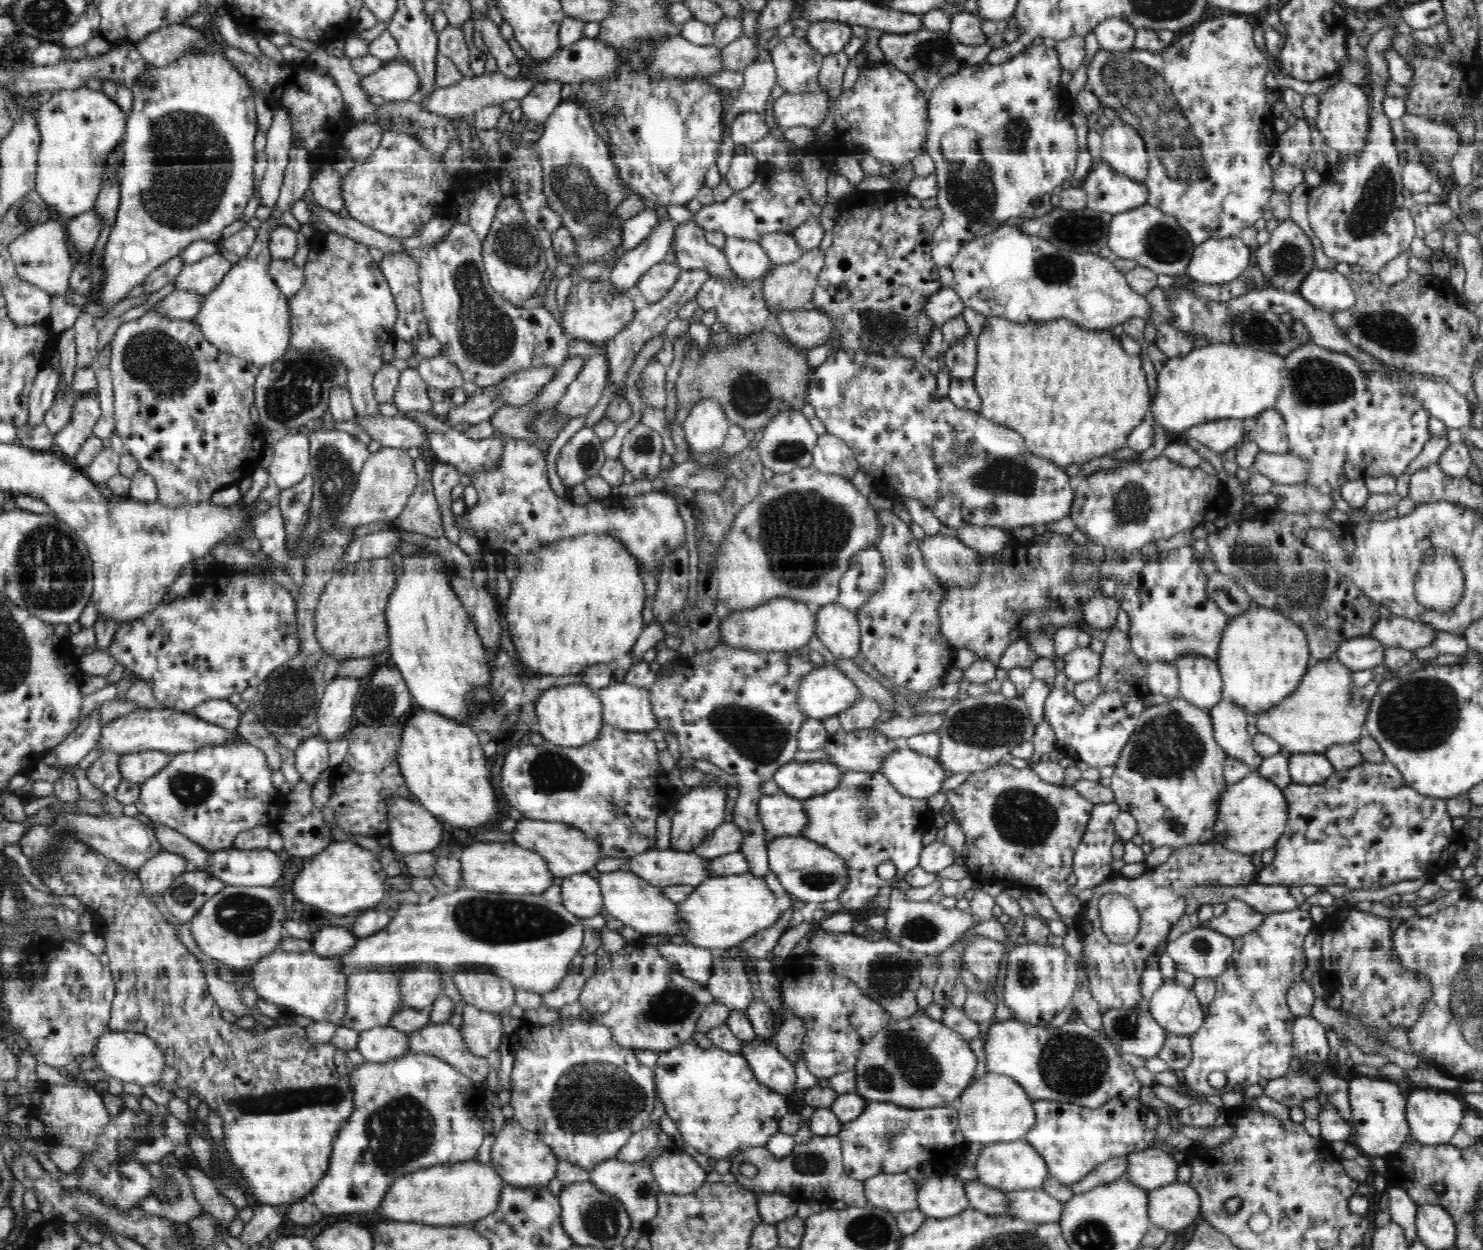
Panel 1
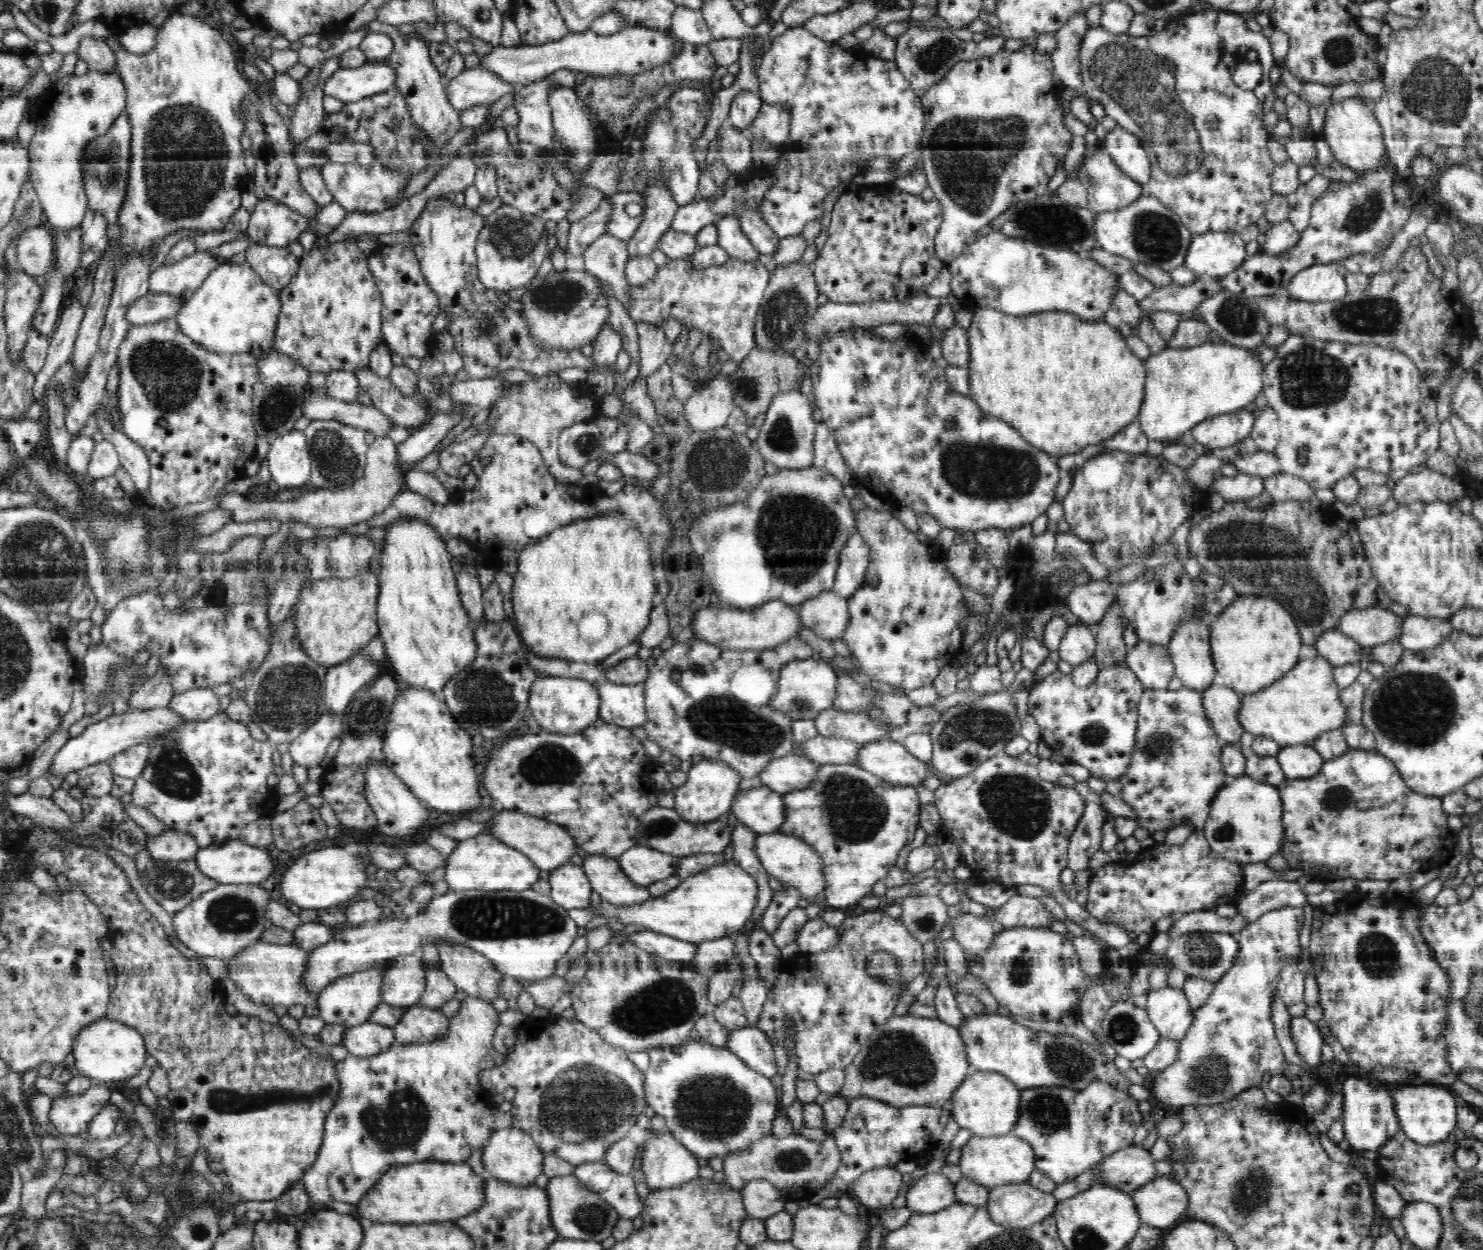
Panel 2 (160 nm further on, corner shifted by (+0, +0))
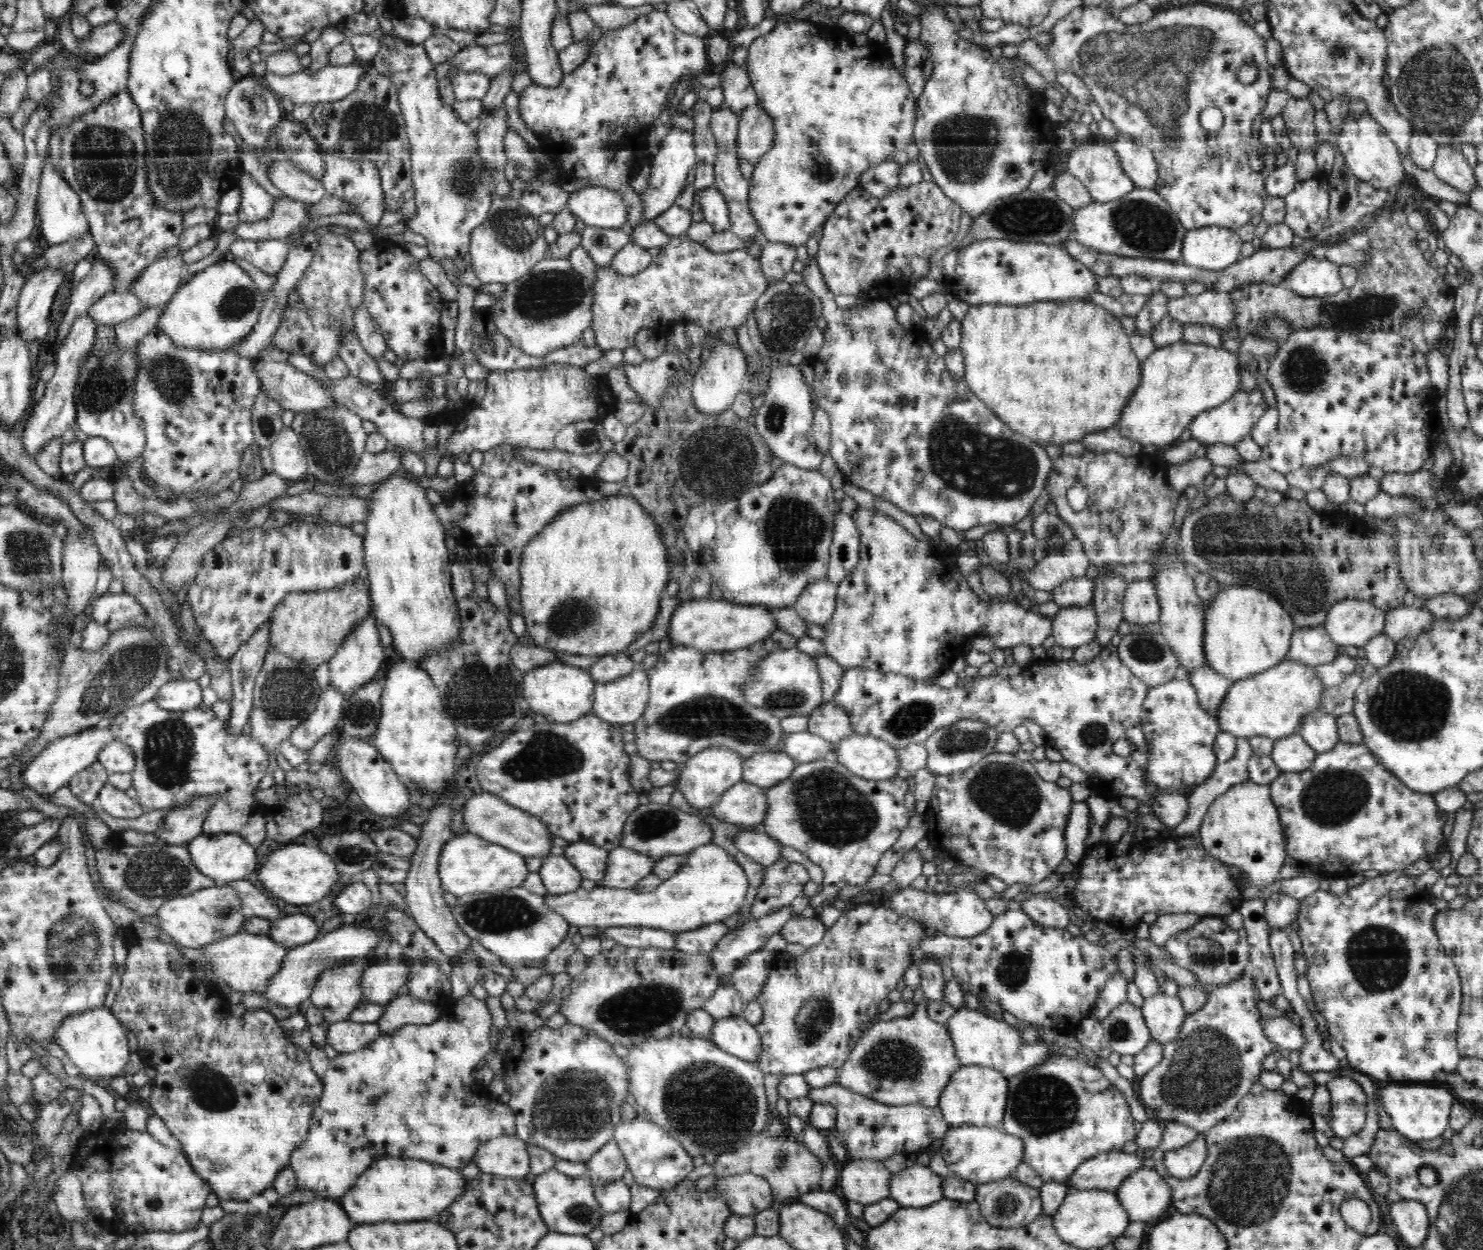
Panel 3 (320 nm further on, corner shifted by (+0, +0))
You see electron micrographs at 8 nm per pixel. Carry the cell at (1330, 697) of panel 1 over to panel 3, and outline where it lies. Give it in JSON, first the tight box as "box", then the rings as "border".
{"box":[1216,661,1324,740],"border":[[[1282,661],[1260,675],[1232,684],[1216,714],[1219,729],[1238,738],[1267,736],[1274,740],[1299,732],[1304,716],[1322,710],[1324,687],[1316,677],[1316,668],[1295,661]]]}

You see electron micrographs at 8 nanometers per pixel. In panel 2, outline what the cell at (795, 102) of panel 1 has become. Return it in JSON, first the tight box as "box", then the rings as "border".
{"box":[745,103,790,146],"border":[[[763,103],[745,133],[751,140],[765,140],[778,146],[786,142],[790,127],[790,113],[785,106]]]}

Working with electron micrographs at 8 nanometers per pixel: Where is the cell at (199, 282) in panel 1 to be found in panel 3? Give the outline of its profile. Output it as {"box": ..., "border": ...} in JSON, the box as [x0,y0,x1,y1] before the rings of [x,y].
{"box":[128,255,184,309],"border":[[[180,255],[155,260],[139,272],[128,290],[136,294],[148,309],[162,306],[175,295],[183,278],[184,265]]]}

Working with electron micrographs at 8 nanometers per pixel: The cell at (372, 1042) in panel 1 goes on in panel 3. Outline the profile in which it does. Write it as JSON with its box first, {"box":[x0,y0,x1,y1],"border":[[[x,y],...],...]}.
{"box":[327,1020,382,1054],"border":[[[345,1020],[328,1025],[327,1043],[342,1054],[359,1051],[382,1035],[375,1022]]]}

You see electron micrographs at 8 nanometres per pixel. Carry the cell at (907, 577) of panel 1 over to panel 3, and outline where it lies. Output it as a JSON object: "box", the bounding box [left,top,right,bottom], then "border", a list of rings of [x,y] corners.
{"box":[821,504,1052,680],"border":[[[858,504],[852,512],[851,517],[856,523],[856,528],[861,538],[860,560],[850,571],[850,574],[847,574],[847,578],[837,584],[836,608],[832,618],[823,626],[825,636],[824,640],[821,641],[826,655],[836,660],[841,668],[845,670],[848,668],[862,668],[863,670],[875,669],[881,672],[888,672],[889,674],[902,674],[909,678],[909,680],[933,680],[936,674],[949,669],[950,664],[956,657],[964,655],[964,646],[968,644],[968,640],[982,630],[987,630],[987,634],[994,640],[996,648],[998,649],[1012,648],[1018,645],[1030,647],[1042,646],[1047,636],[1052,634],[1052,621],[1050,617],[1026,611],[1022,605],[1020,605],[1020,602],[1016,600],[1000,603],[998,600],[993,599],[988,603],[977,598],[977,595],[974,594],[968,586],[966,576],[960,571],[957,562],[954,561],[952,556],[949,557],[947,555],[947,543],[945,541],[936,538],[936,536],[927,540],[918,540],[892,517],[880,513],[880,511],[876,511],[876,509],[860,507]]]}

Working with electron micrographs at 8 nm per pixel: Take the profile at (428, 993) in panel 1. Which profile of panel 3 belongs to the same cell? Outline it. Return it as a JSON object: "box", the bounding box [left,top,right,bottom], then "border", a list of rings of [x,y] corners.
{"box":[359,942,410,1005],"border":[[[398,942],[390,943],[390,946],[385,950],[384,959],[385,961],[382,960],[381,964],[368,964],[367,968],[363,970],[359,989],[363,994],[364,1002],[385,1005],[394,999],[396,995],[399,995],[400,992],[405,991],[405,984],[410,971]]]}

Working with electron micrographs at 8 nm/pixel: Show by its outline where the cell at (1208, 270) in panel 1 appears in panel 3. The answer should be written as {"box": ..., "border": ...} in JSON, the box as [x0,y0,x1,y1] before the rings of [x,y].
{"box":[1181,226,1245,271],"border":[[[1208,226],[1187,232],[1181,261],[1204,270],[1219,271],[1241,259],[1245,242],[1236,231]]]}

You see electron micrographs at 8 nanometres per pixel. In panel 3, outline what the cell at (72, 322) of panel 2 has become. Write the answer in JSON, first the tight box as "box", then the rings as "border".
{"box":[52,256,116,354],"border":[[[94,256],[92,268],[87,275],[74,285],[71,290],[70,306],[64,314],[64,319],[57,328],[57,338],[53,344],[52,354],[57,352],[61,342],[66,338],[73,320],[88,314],[88,308],[94,306],[94,302],[102,298],[104,294],[116,290],[116,271],[110,269],[110,265]]]}

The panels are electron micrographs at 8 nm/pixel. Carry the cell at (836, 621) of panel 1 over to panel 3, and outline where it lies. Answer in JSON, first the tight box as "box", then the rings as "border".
{"box":[792,578,838,627],"border":[[[827,578],[810,583],[792,606],[807,623],[822,627],[832,618],[836,608],[838,585]]]}

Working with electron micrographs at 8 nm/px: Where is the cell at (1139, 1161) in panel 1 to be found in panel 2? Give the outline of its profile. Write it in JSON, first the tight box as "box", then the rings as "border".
{"box":[1097,1144,1157,1194],"border":[[[1132,1144],[1128,1148],[1114,1152],[1097,1165],[1098,1185],[1107,1185],[1131,1194],[1157,1177],[1155,1162],[1150,1152],[1144,1150],[1141,1144]]]}

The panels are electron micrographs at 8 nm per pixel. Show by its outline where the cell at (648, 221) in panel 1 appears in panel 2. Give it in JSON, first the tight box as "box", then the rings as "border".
{"box":[604,191,645,242],"border":[[[636,191],[620,192],[620,194],[605,196],[604,199],[610,201],[610,207],[612,207],[608,224],[606,224],[606,233],[627,242],[636,234],[636,230],[638,230],[643,217],[628,216],[626,206],[630,203],[637,203],[643,207],[645,202],[643,196]]]}

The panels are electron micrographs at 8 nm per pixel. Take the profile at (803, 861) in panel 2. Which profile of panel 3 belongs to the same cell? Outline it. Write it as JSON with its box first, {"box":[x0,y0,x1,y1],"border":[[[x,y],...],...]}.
{"box":[733,829,783,867],"border":[[[742,829],[734,836],[733,842],[742,854],[749,856],[754,862],[762,864],[764,867],[770,866],[783,857],[780,853],[779,841],[762,829],[755,831]]]}

